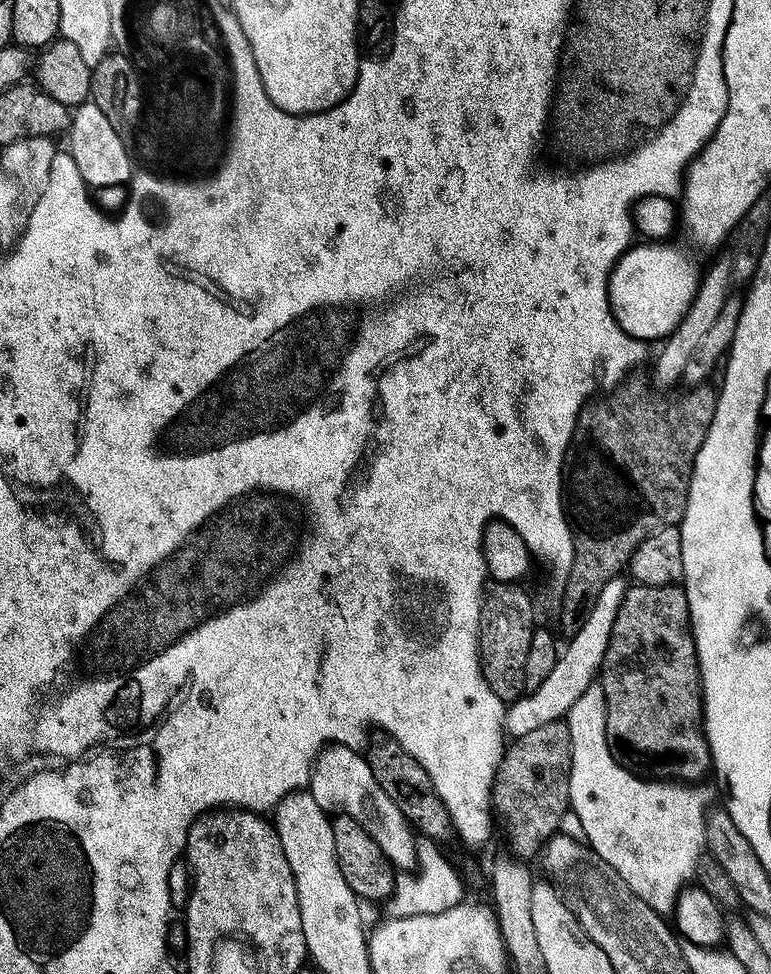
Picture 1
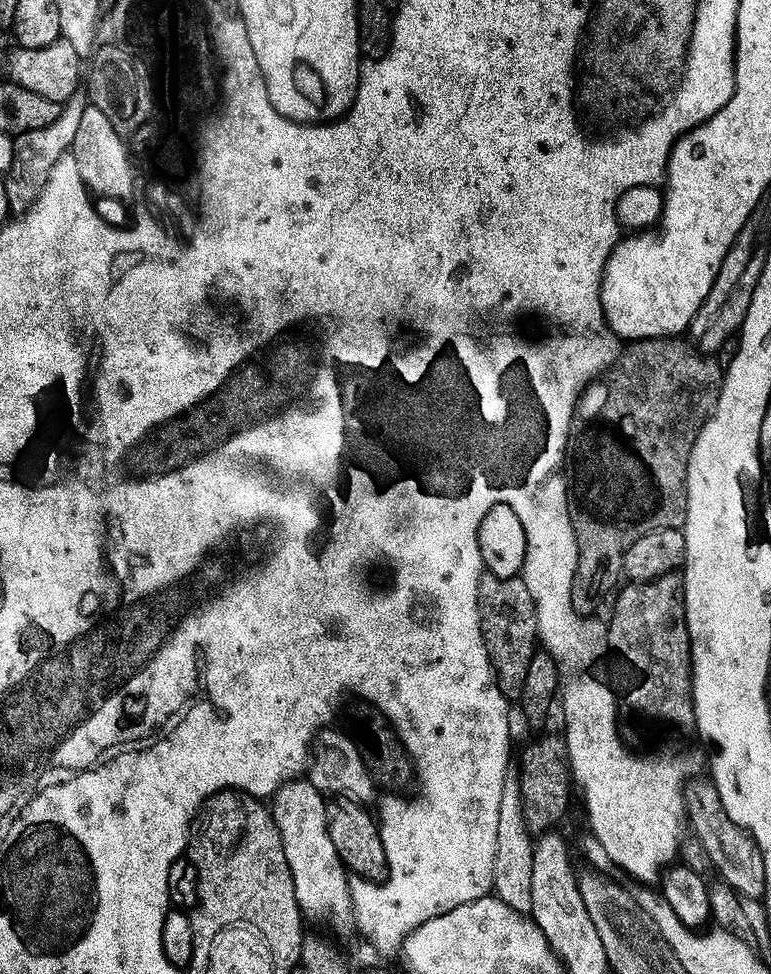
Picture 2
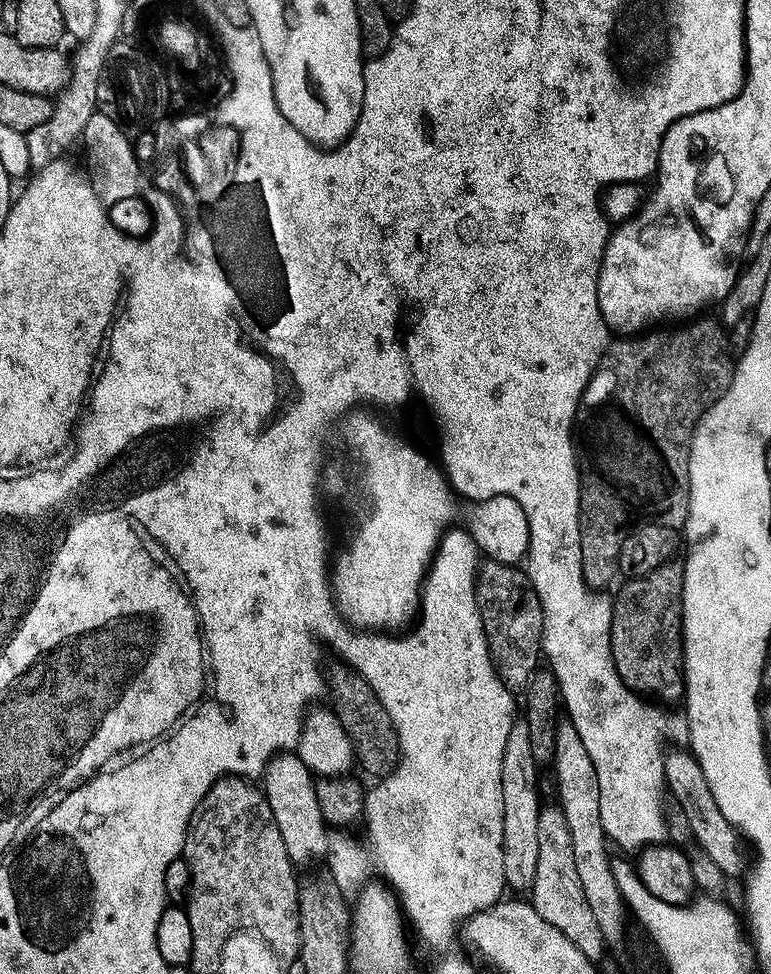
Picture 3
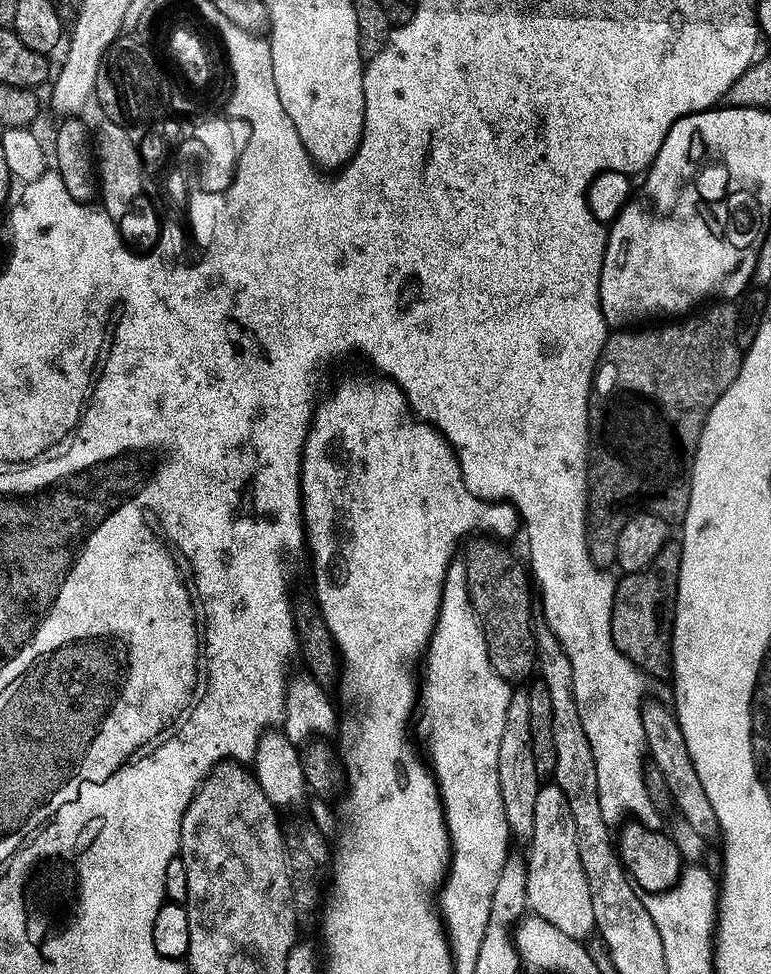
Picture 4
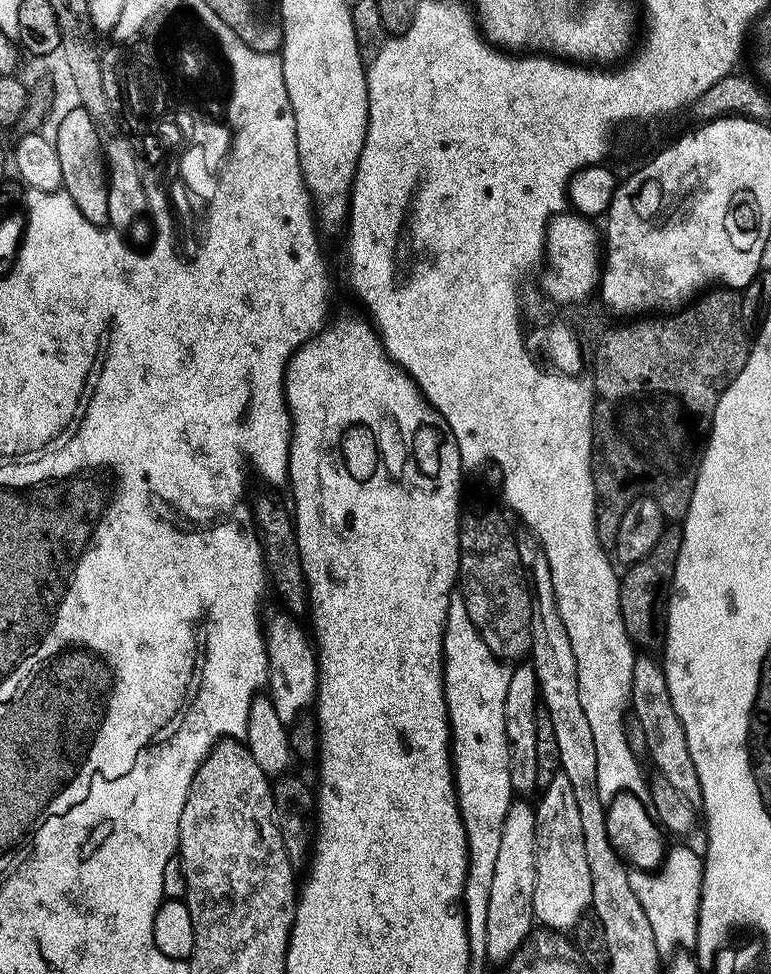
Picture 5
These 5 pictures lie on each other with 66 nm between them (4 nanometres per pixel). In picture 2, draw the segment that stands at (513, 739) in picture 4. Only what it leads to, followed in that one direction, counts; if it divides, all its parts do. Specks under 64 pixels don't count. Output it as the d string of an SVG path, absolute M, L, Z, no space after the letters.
M505 773L502 799L498 814L497 849L494 858L493 893L516 912L529 913L532 908L531 875L533 873L534 838L525 822L520 777L517 773Z

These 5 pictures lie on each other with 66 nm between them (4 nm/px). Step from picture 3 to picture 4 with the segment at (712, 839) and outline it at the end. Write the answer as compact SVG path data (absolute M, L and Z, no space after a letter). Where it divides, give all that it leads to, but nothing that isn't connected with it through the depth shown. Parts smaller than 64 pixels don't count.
M645 703L640 709L640 729L644 734L647 755L662 770L679 817L690 822L698 834L715 837L720 831L718 818L714 814L714 806L710 806L706 789L702 787L702 778L698 778L698 770L694 770L694 758L690 758L690 750L686 750L686 738L682 738L675 711L669 705L667 708L664 704Z

